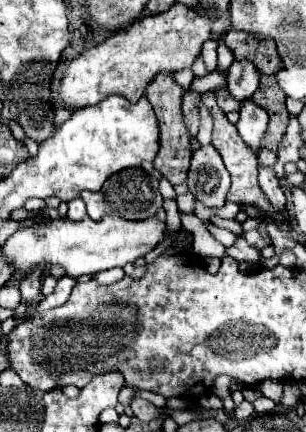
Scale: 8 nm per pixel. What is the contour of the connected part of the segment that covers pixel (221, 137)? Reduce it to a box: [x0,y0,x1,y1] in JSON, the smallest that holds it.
[203,92,271,212]

